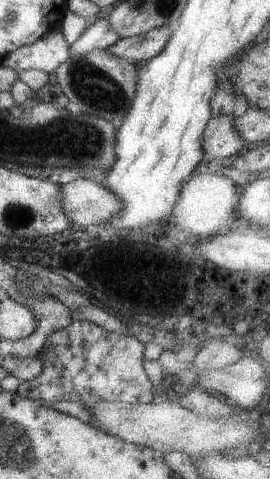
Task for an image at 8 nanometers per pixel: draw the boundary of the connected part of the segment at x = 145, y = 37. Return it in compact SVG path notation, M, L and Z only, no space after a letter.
M164 25L143 33L142 35L130 36L127 38L118 38L114 45L105 49L108 55L120 57L129 62L148 61L154 55L158 55L172 31L173 25Z

